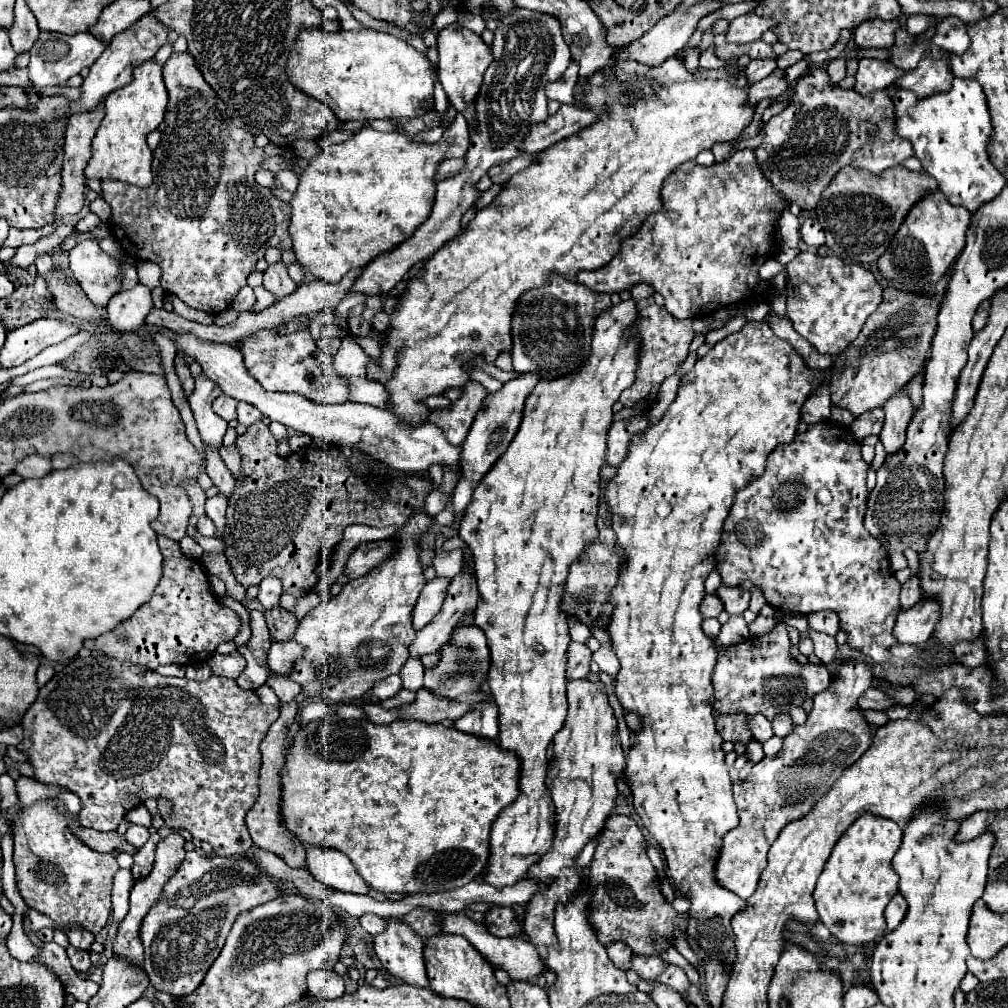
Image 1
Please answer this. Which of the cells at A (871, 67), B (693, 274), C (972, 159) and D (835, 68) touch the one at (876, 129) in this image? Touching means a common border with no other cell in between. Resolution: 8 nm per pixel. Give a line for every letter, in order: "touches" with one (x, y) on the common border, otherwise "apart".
A: touches (870, 92)
B: touches (763, 173)
C: touches (894, 125)
D: touches (829, 76)

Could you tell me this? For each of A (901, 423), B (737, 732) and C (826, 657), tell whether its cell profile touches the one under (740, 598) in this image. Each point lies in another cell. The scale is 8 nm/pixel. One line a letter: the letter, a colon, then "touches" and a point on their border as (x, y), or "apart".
A: apart
B: apart
C: apart

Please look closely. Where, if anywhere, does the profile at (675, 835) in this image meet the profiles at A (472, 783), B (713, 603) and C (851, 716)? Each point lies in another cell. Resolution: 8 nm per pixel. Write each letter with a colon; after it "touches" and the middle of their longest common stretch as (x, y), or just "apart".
A: apart
B: touches (699, 607)
C: touches (721, 847)

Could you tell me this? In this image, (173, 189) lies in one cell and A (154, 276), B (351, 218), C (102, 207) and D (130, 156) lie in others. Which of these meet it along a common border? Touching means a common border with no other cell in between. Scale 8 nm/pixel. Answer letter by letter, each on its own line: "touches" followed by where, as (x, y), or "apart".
A: touches (157, 264)
B: touches (288, 226)
C: touches (109, 208)
D: touches (134, 184)

